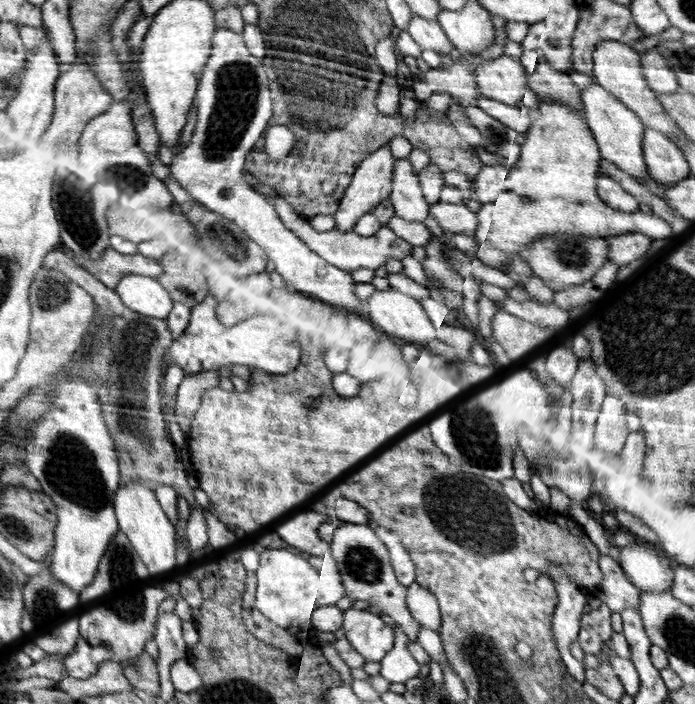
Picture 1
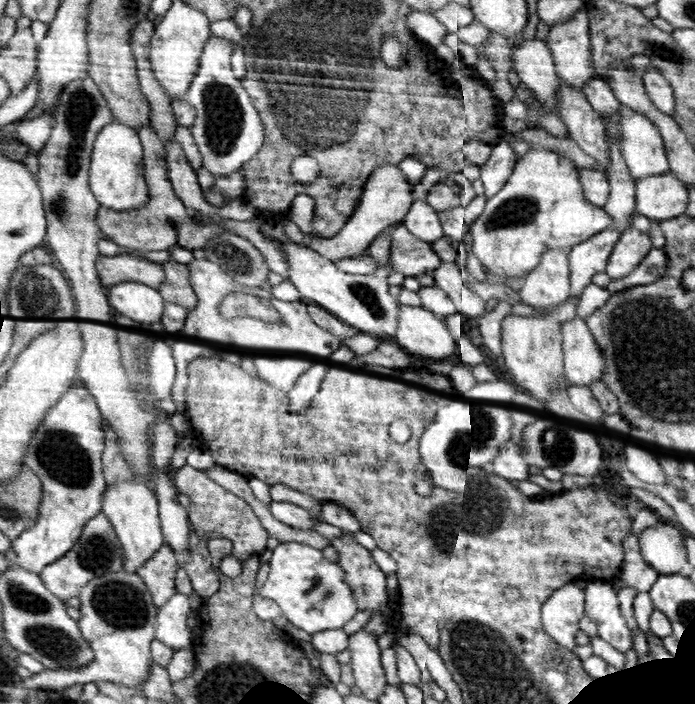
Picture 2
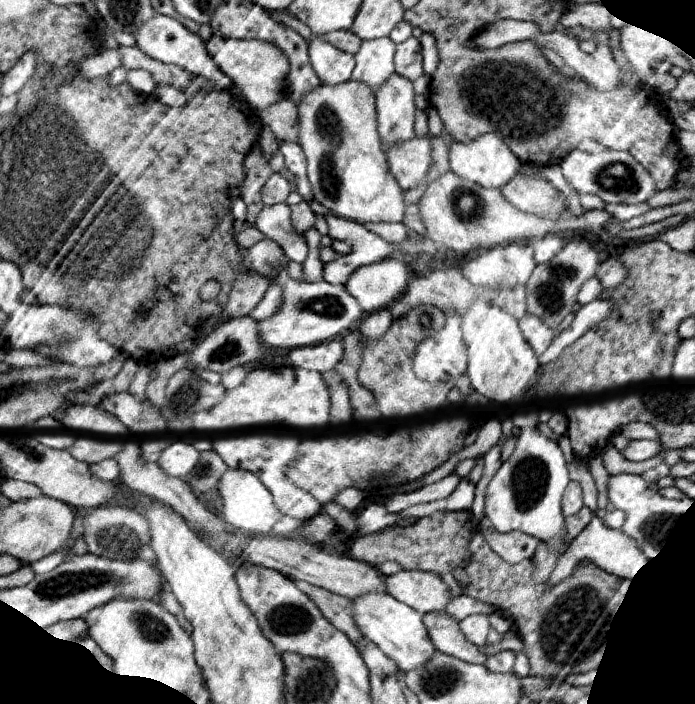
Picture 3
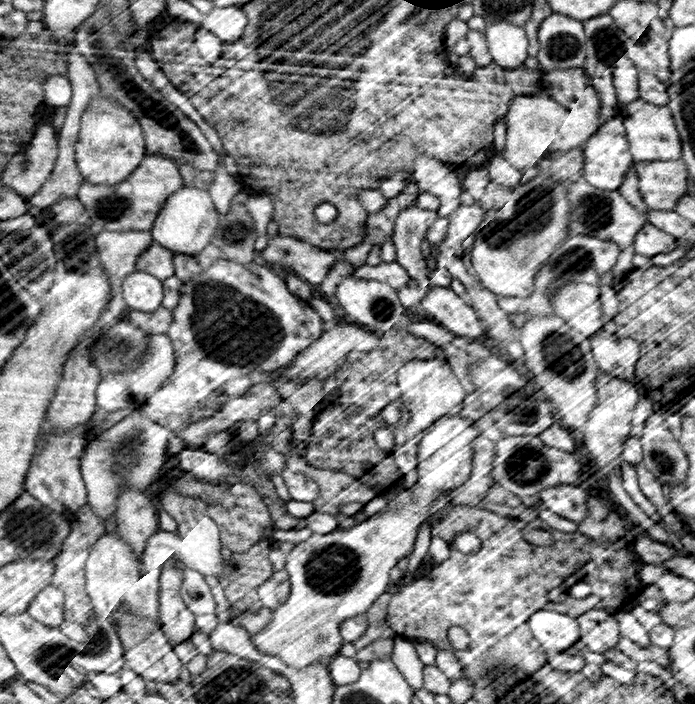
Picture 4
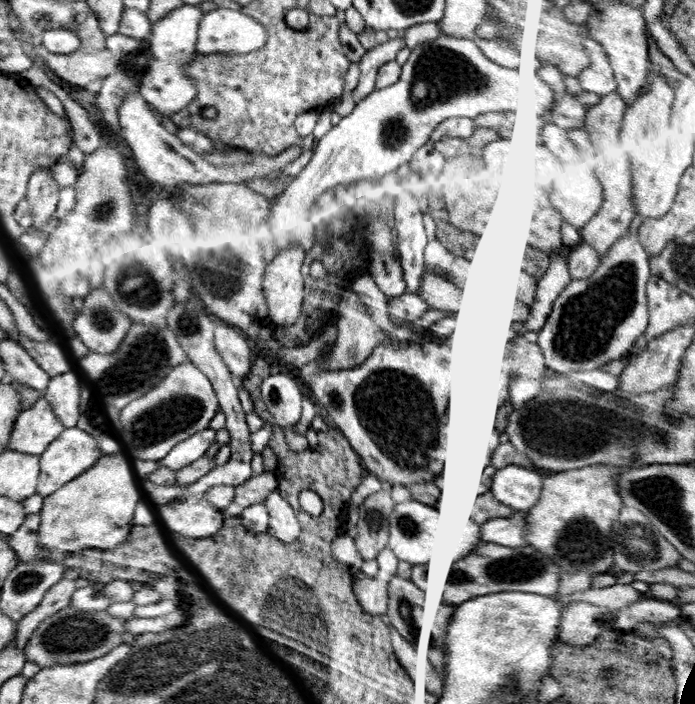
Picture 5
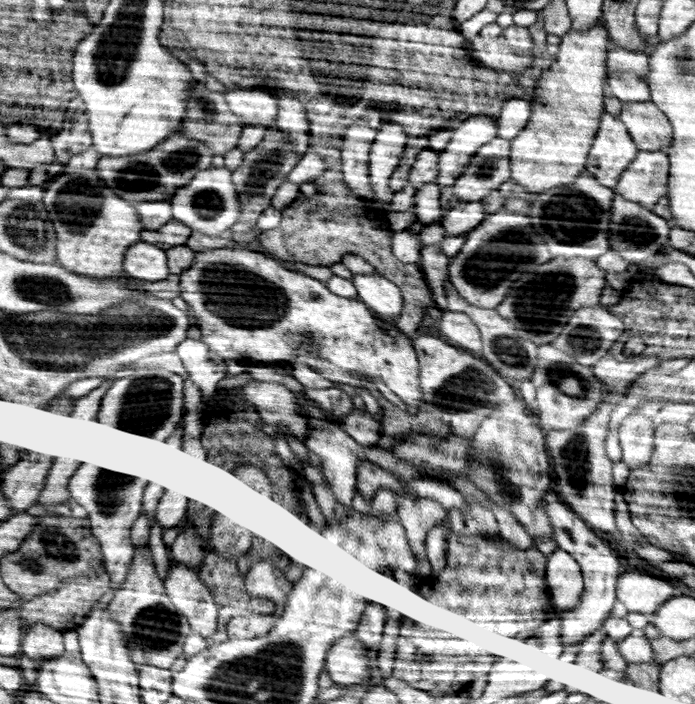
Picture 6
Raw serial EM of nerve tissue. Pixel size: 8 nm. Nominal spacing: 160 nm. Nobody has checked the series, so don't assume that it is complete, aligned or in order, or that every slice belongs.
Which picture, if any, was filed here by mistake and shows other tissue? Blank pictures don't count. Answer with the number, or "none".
none

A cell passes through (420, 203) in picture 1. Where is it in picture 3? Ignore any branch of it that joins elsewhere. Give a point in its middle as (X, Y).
(275, 222)

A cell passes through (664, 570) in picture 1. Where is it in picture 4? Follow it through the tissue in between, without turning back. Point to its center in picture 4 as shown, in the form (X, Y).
(671, 587)

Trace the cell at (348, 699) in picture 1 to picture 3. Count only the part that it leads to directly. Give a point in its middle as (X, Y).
(616, 552)

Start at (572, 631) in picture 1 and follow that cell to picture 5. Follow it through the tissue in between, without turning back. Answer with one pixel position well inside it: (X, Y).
(224, 31)

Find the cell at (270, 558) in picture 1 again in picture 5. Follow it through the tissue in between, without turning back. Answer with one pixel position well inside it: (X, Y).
(381, 130)

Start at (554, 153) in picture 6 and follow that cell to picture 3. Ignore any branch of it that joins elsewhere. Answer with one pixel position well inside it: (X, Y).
(261, 71)

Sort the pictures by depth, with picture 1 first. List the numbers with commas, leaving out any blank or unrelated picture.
1, 2, 3, 4, 5, 6

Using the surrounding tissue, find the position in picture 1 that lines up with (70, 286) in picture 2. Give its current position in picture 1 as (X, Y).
(83, 279)

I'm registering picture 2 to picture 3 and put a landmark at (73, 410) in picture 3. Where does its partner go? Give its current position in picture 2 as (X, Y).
(165, 164)

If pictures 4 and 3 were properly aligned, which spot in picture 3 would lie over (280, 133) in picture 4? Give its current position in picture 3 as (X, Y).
(123, 286)

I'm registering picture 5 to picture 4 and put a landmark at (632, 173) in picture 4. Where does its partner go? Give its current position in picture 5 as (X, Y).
(51, 439)

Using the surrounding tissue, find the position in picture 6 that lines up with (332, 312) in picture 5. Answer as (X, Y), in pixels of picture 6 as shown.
(352, 363)

